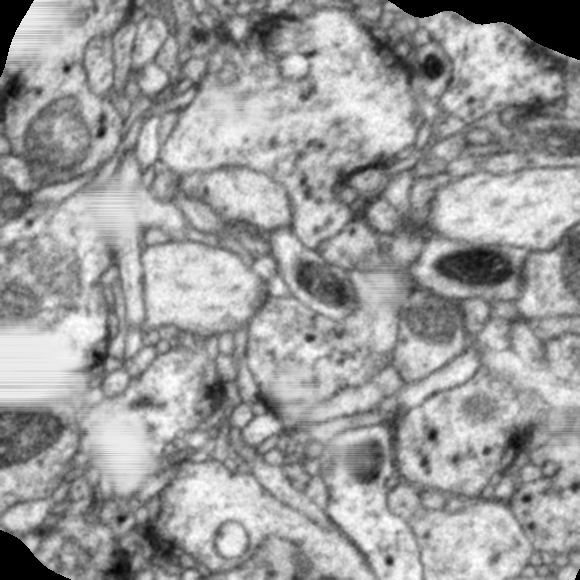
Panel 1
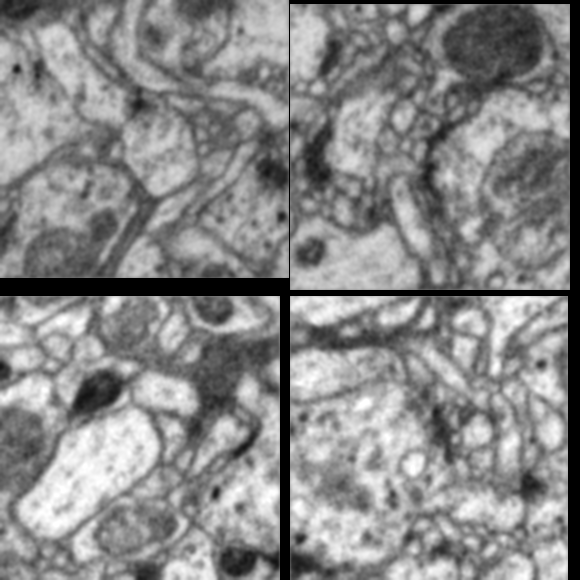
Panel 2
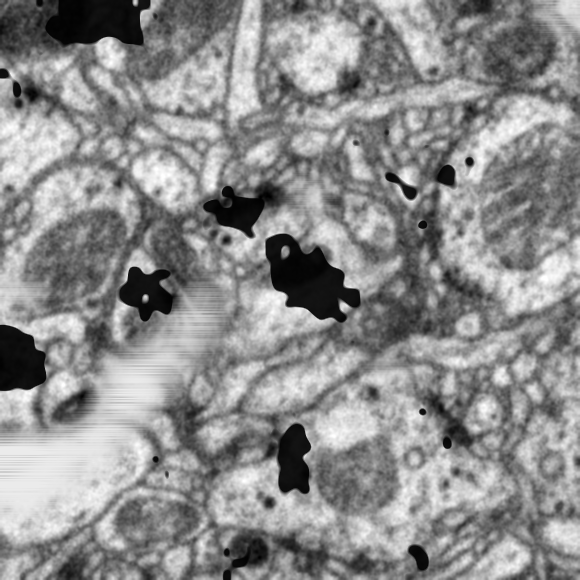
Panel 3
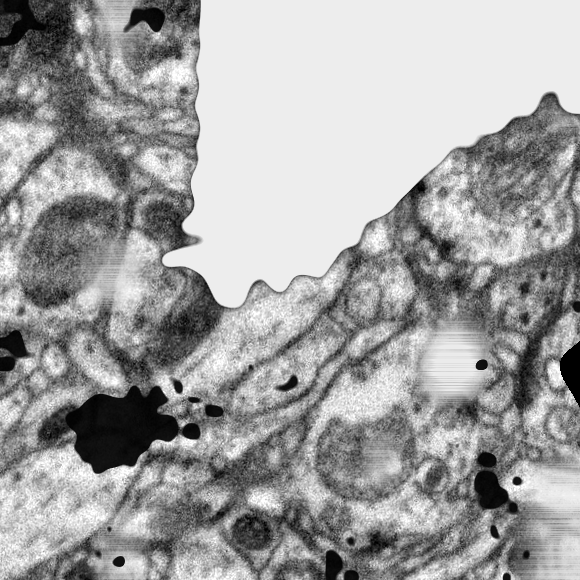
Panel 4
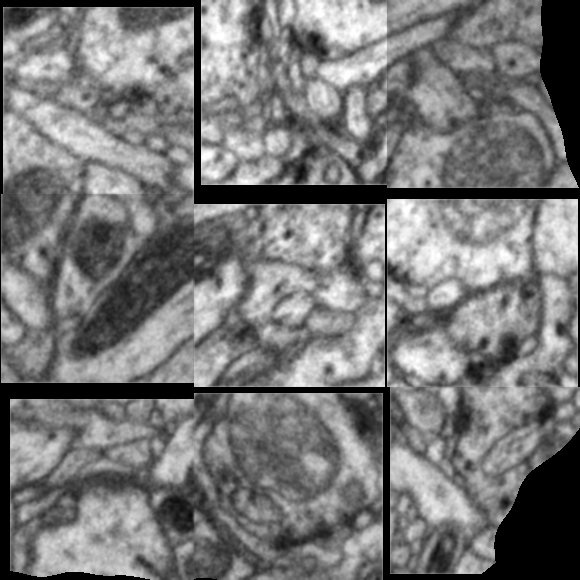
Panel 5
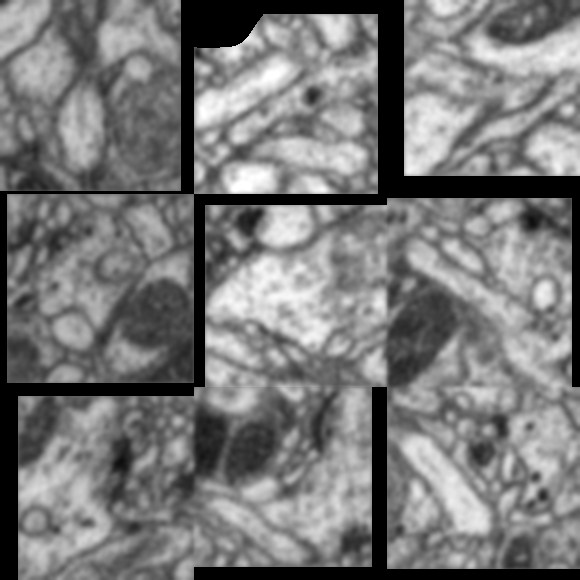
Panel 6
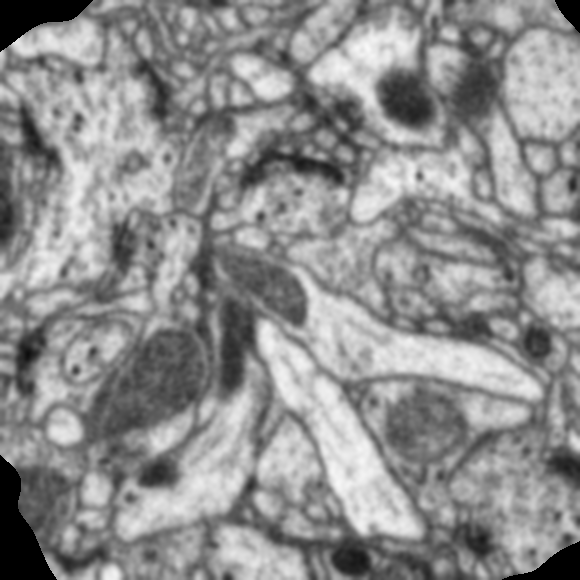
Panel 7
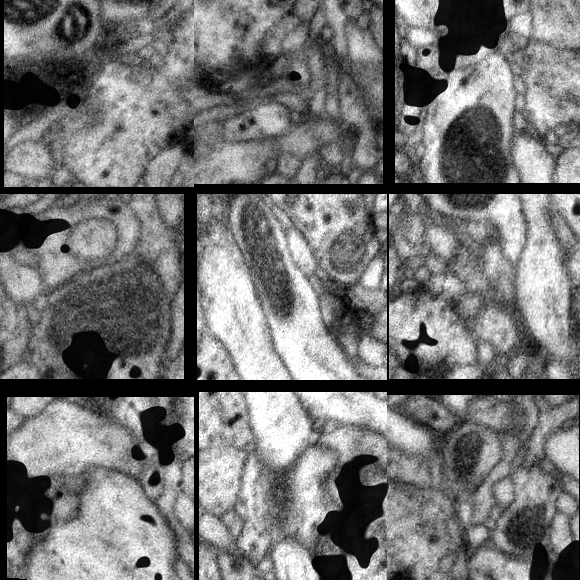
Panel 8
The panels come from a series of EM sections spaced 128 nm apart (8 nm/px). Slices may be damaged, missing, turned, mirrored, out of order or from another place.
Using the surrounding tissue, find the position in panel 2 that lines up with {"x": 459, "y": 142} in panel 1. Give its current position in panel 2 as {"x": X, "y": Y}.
{"x": 179, "y": 503}

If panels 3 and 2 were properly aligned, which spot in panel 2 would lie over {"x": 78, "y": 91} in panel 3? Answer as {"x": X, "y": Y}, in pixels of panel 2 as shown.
{"x": 79, "y": 74}

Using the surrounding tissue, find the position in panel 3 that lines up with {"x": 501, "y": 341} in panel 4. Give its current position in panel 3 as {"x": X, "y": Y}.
{"x": 501, "y": 376}

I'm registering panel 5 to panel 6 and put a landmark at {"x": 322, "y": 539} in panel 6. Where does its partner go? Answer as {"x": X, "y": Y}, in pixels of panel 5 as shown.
{"x": 80, "y": 111}

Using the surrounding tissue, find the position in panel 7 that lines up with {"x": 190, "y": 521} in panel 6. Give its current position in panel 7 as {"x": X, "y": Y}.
{"x": 235, "y": 105}

